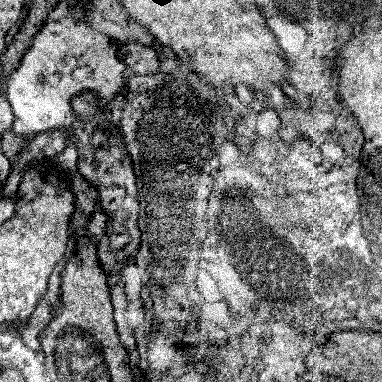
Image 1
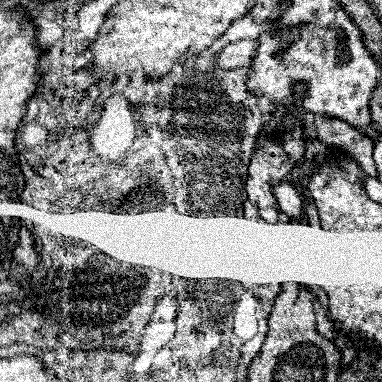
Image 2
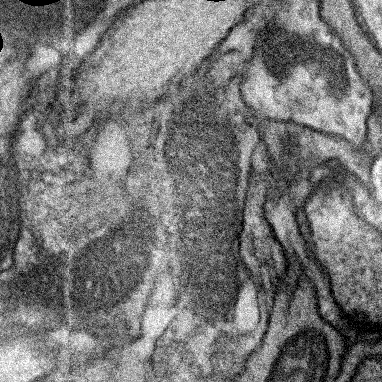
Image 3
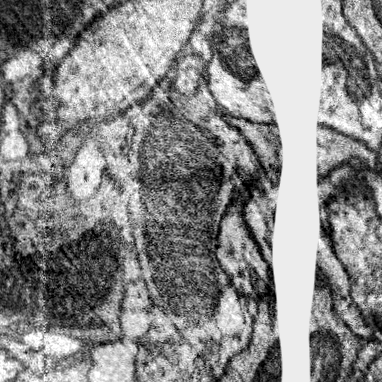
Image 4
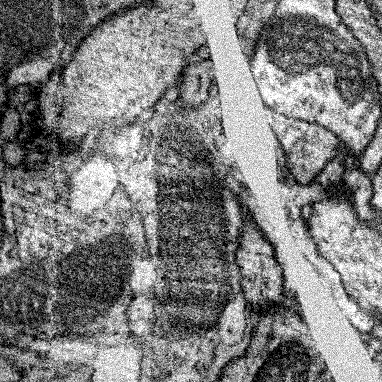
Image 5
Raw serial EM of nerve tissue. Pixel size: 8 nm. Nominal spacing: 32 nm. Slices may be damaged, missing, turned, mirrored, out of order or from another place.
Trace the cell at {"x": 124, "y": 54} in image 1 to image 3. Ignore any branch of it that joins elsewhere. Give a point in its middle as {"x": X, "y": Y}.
{"x": 224, "y": 67}

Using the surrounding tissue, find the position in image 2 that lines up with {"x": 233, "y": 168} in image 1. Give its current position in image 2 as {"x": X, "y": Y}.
{"x": 151, "y": 146}

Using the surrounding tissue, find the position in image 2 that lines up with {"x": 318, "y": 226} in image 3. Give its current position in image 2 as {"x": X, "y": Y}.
{"x": 321, "y": 203}

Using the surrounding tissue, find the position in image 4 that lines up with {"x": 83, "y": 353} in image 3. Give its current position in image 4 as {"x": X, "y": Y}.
{"x": 59, "y": 354}

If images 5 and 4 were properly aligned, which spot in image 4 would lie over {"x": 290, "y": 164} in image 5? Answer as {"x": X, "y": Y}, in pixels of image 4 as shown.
{"x": 264, "y": 169}

